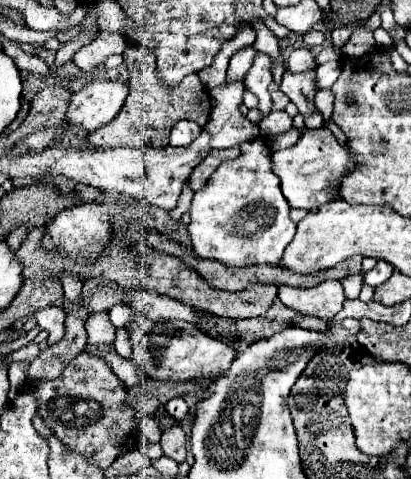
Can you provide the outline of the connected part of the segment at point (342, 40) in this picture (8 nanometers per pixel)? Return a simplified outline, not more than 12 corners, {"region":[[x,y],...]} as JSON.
{"region":[[352,26],[334,28],[334,48],[342,48],[352,34]]}

